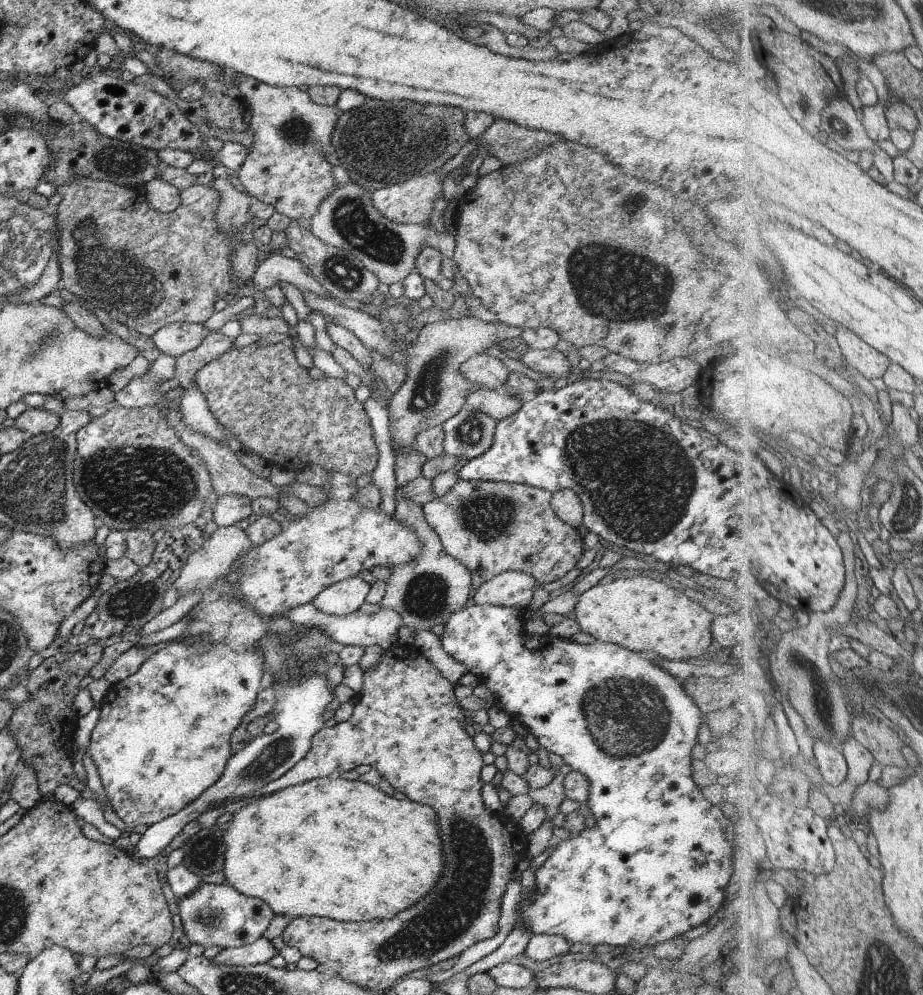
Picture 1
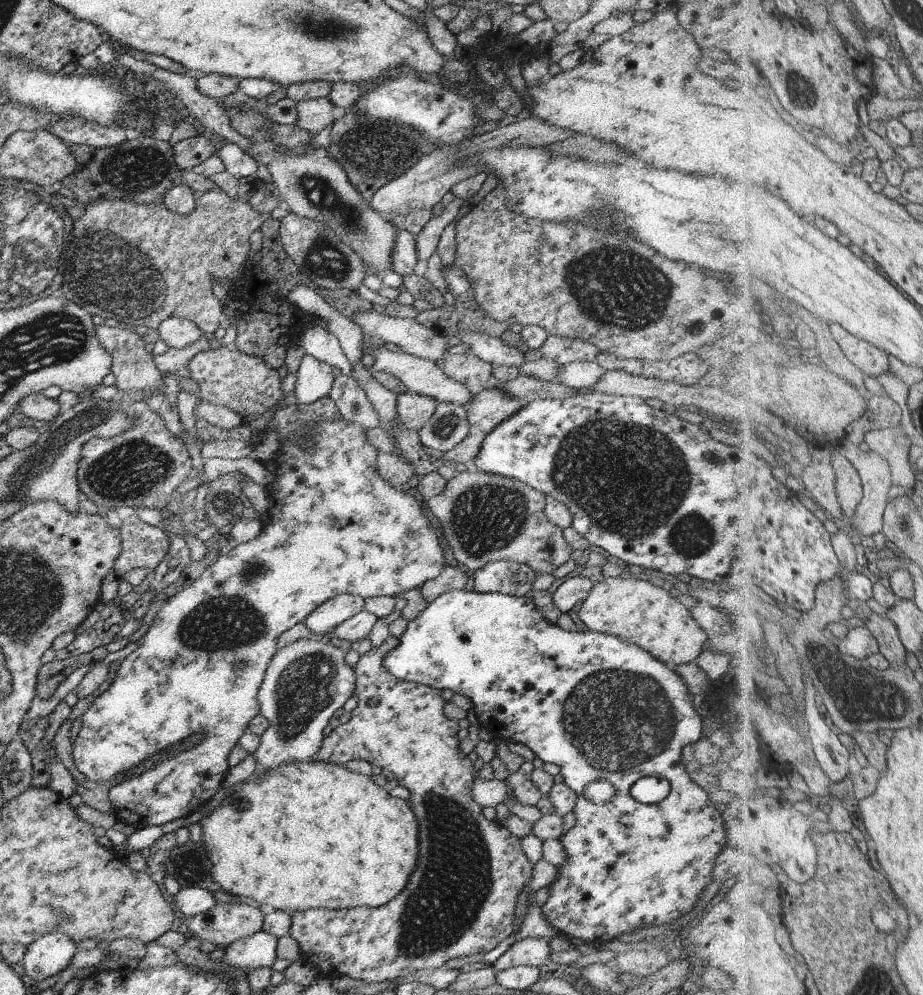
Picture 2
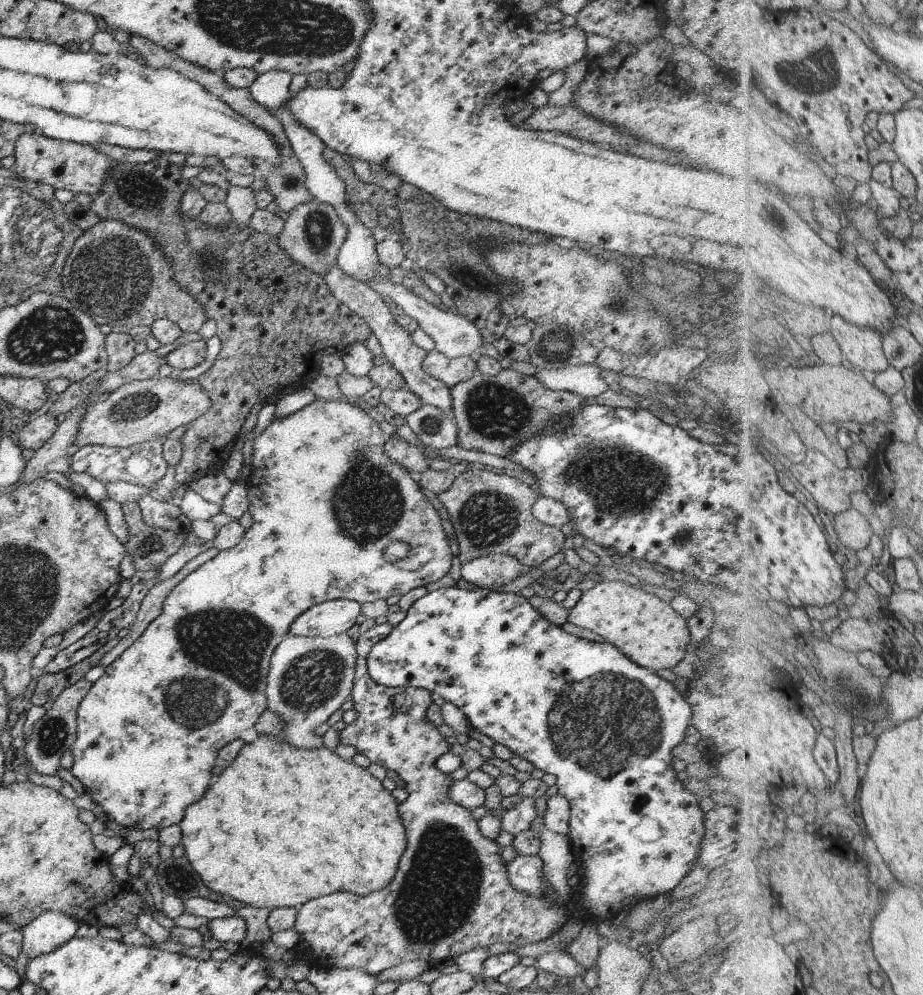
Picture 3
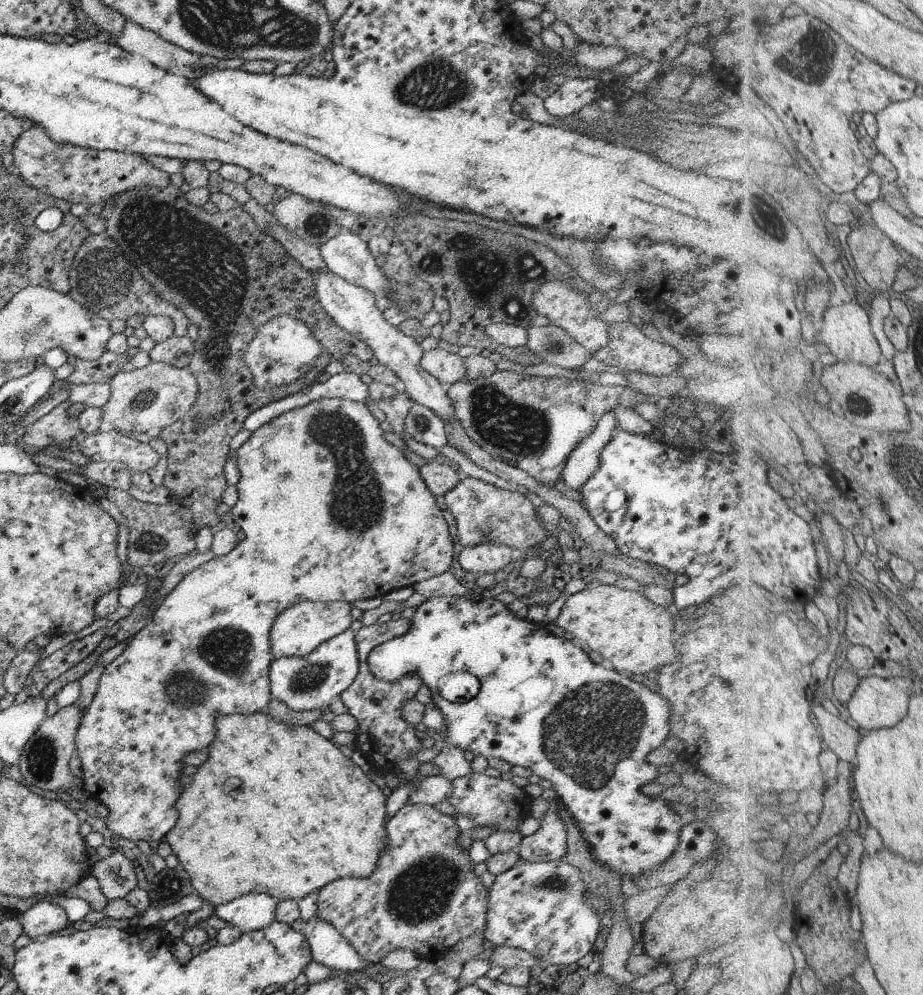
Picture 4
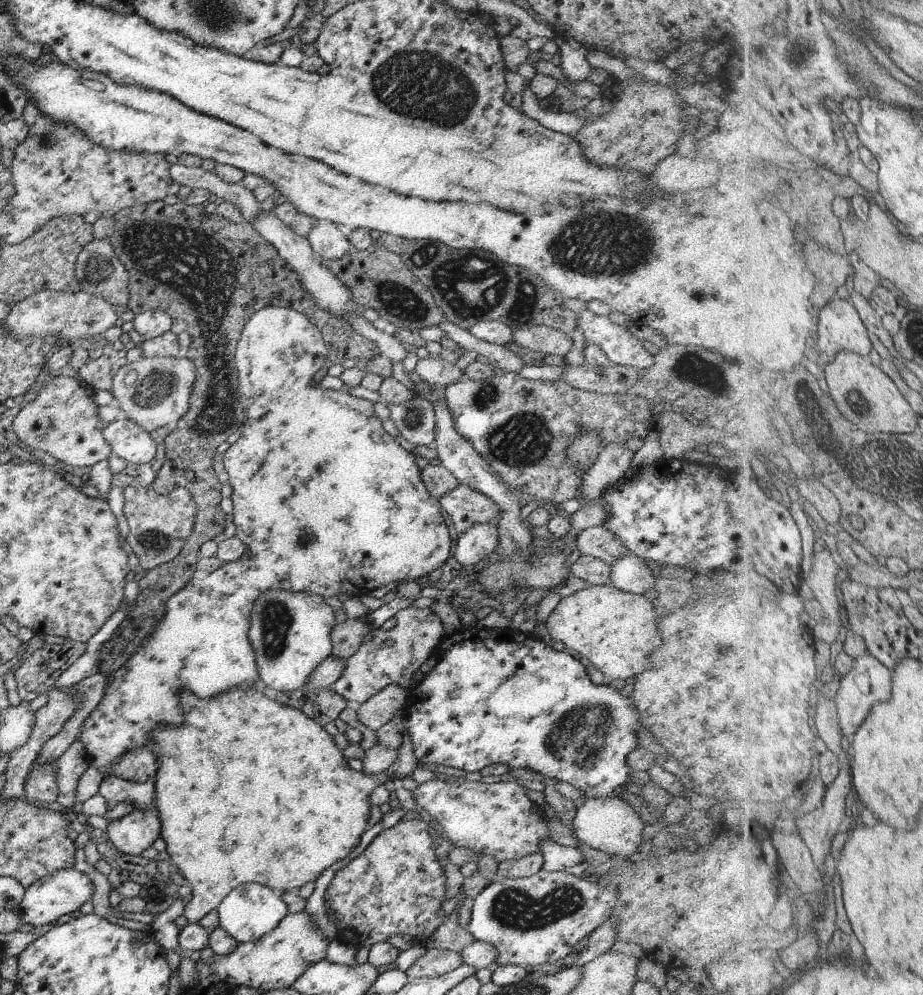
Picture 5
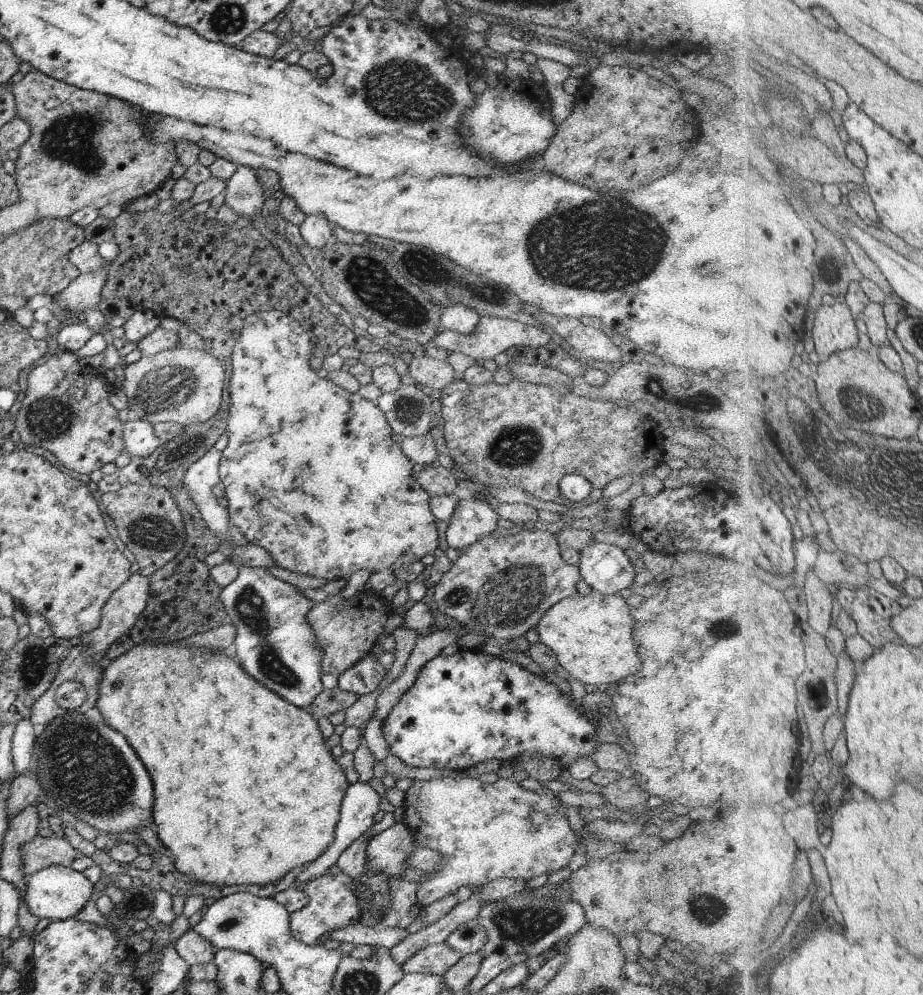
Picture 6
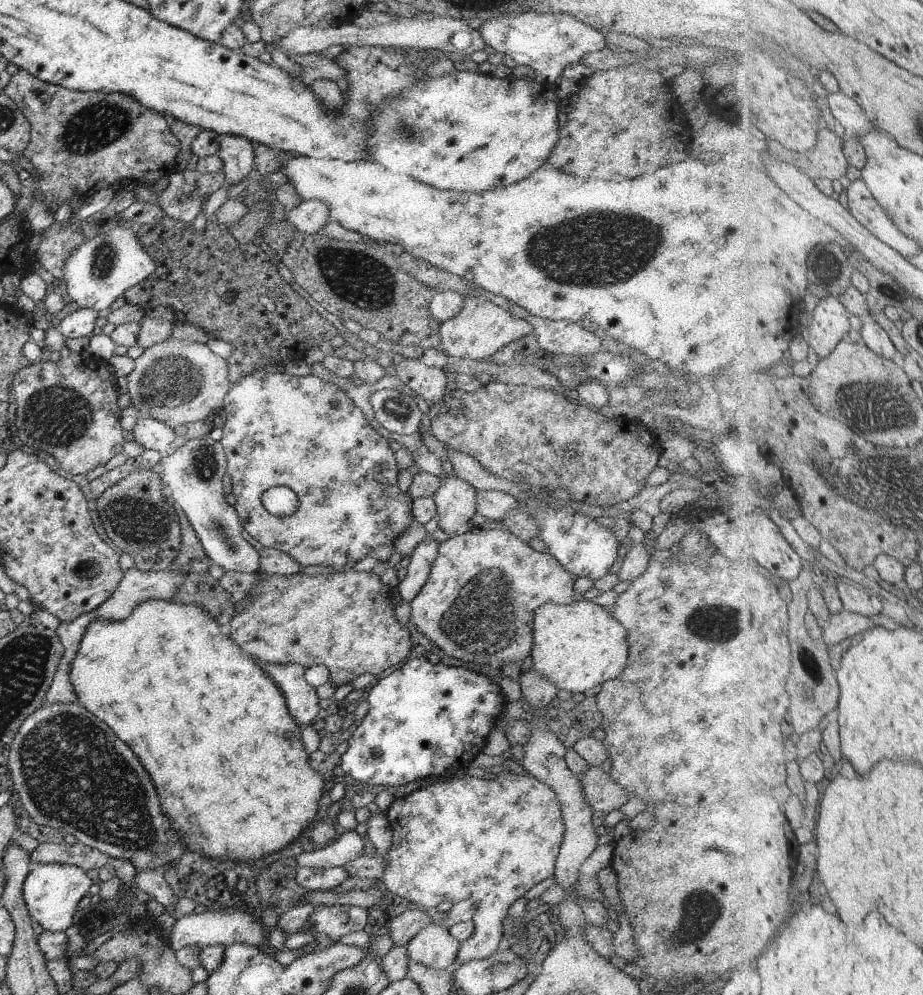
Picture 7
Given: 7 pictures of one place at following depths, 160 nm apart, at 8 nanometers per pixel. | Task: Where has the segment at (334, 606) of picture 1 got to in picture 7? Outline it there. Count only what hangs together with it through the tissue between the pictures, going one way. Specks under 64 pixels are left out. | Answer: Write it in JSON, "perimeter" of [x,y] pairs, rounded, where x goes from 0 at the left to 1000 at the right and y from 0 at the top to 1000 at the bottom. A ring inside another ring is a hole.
{"perimeter":[[[229,439],[222,442],[205,441],[198,448],[181,456],[174,462],[174,468],[177,488],[183,490],[185,501],[194,509],[194,515],[202,519],[229,566],[244,574],[277,575],[281,572],[280,555],[261,539],[261,526],[255,512],[242,501],[239,478],[244,475],[245,464],[237,443]],[[276,662],[281,671],[295,683],[310,704],[310,711],[323,731],[337,728],[346,716],[346,701],[342,691],[330,684],[332,670],[322,666],[294,667]]]}

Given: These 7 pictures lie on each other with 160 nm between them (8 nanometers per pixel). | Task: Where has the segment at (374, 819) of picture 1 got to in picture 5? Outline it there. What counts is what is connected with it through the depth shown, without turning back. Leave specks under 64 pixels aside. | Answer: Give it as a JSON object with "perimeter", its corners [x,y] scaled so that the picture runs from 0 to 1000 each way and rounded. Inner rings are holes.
{"perimeter":[[[256,690],[224,704],[224,706],[213,704],[213,699],[200,694],[194,704],[196,704],[198,716],[200,716],[198,730],[185,732],[180,729],[171,729],[161,740],[165,742],[163,751],[169,760],[169,769],[172,768],[167,780],[168,794],[165,810],[169,812],[173,822],[172,841],[180,848],[183,866],[194,874],[195,879],[205,886],[205,890],[208,892],[207,904],[199,910],[197,916],[197,920],[200,921],[204,928],[213,928],[226,915],[233,915],[239,905],[249,897],[248,894],[257,892],[259,888],[278,886],[278,888],[291,890],[295,895],[301,898],[323,894],[329,888],[341,886],[342,882],[361,866],[367,866],[378,860],[378,856],[387,850],[389,842],[395,834],[395,828],[400,824],[399,800],[411,786],[415,789],[413,776],[398,778],[380,773],[369,755],[363,750],[360,741],[352,737],[349,729],[333,722],[319,712],[304,710],[296,703],[278,695],[274,690],[272,692]]]}

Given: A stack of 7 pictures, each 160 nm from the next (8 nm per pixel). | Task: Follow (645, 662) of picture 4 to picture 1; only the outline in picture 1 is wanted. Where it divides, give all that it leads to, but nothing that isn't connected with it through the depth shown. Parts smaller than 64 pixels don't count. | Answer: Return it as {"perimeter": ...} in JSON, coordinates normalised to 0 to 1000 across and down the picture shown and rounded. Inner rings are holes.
{"perimeter":[[[696,579],[674,580],[636,590],[626,599],[622,615],[628,634],[639,637],[642,643],[671,648],[698,659],[743,664],[772,650],[770,627],[774,619],[740,595]]]}

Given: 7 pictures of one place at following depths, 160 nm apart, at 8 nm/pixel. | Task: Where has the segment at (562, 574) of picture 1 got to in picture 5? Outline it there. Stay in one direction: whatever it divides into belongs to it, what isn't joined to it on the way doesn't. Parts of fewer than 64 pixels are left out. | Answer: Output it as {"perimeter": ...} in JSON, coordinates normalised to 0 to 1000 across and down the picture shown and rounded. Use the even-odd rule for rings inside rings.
{"perimeter":[[[496,487],[475,501],[478,513],[482,513],[491,525],[491,533],[496,537],[503,536],[517,526],[538,529],[540,509],[522,494],[512,492],[506,487]]]}

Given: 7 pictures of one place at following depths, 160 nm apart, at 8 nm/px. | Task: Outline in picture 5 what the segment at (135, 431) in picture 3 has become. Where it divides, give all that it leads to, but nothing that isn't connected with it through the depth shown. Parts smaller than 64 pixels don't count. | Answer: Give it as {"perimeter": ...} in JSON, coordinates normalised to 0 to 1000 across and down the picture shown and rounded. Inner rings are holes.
{"perimeter":[[[191,358],[154,359],[126,372],[118,394],[129,405],[133,419],[140,420],[160,435],[179,426],[190,426],[200,416],[210,382],[210,366],[203,361]]]}

